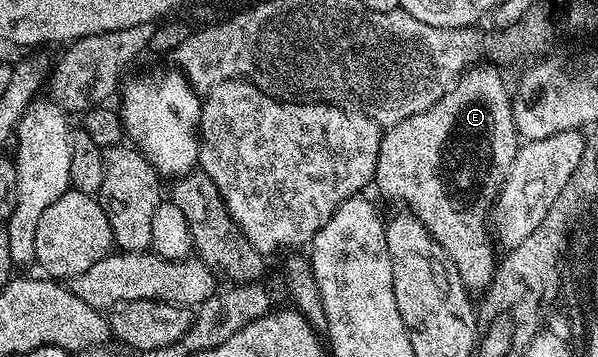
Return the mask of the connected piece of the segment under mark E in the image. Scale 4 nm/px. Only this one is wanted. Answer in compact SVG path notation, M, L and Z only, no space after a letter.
M475 64L464 70L453 88L440 96L432 108L400 120L383 133L373 181L384 197L402 202L398 204L422 221L444 252L448 252L462 283L471 292L485 291L494 279L496 246L488 233L488 215L520 145L520 135L514 129L511 91L506 91L505 80L492 67L482 65Z

